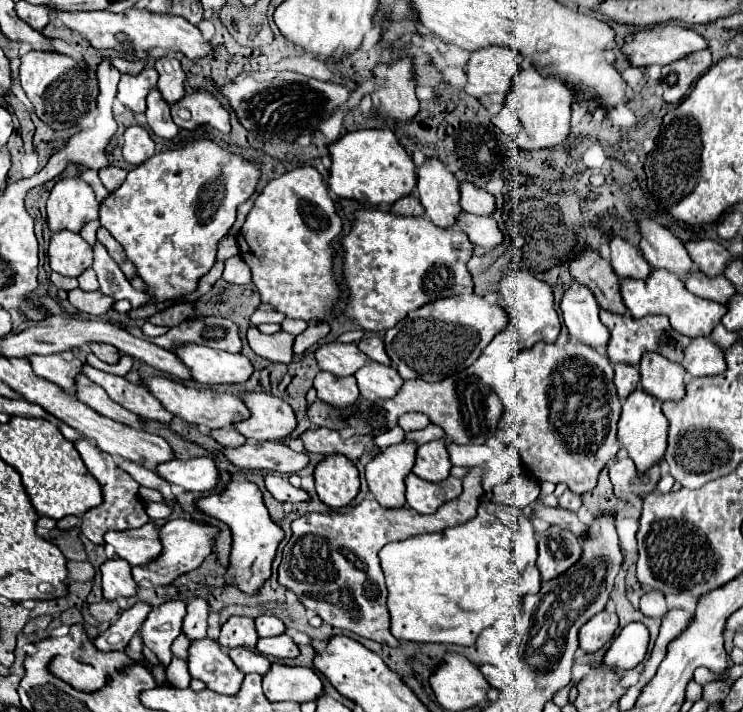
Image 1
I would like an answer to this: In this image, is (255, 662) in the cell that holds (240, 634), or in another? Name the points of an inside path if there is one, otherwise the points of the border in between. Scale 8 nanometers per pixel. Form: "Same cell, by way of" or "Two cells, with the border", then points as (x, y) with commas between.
Two cells, with the border (227, 650), (231, 648), (238, 648), (239, 646), (250, 648), (251, 650), (256, 649)

